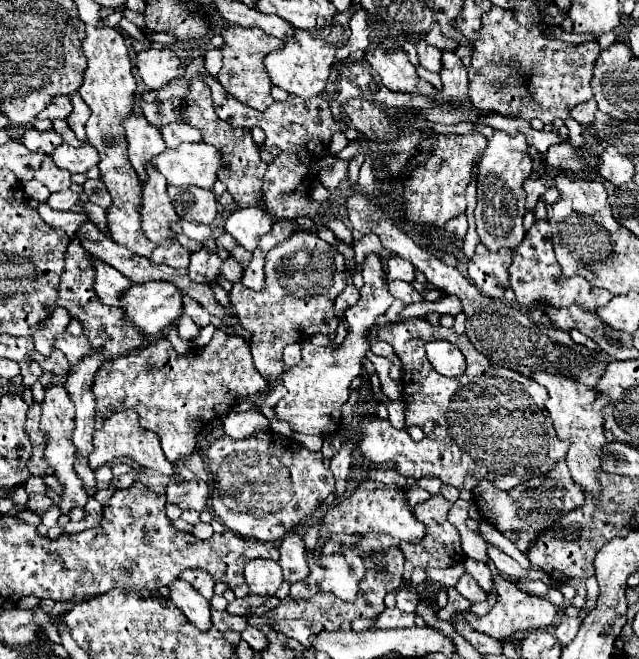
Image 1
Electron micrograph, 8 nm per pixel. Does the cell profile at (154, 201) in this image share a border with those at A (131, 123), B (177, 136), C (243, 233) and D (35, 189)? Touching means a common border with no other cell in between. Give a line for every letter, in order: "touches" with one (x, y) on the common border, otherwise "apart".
A: touches (145, 172)
B: apart
C: apart
D: apart

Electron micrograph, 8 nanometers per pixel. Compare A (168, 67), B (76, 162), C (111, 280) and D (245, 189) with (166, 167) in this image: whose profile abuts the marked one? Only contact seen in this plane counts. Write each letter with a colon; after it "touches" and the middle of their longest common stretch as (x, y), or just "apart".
A: apart
B: apart
C: apart
D: touches (219, 154)

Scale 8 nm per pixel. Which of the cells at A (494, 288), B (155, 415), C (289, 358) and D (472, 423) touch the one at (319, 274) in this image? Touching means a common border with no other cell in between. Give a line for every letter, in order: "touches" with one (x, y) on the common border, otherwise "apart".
A: apart
B: touches (252, 358)
C: touches (284, 349)
D: apart

